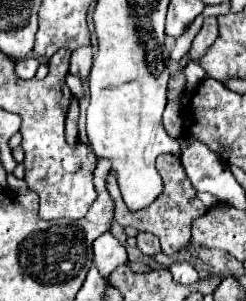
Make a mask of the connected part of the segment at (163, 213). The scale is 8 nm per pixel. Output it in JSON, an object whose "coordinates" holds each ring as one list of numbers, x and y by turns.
{"coordinates":[[161,154,157,158,157,172,161,174,163,180,163,192,161,198,157,198,157,202,153,202,153,206,147,206,145,210,125,210,125,202,121,202,121,192,117,186,117,178,113,178,113,170,109,170,107,174,107,190,115,202,115,220,121,226,133,226,139,232,151,232,159,238,161,248,165,254,177,254,179,250,183,250,189,244,191,238,191,222,195,218,199,218,201,214,205,214,205,206,203,202,197,198,197,190,193,188,193,184,189,182,179,158,175,154]]}

